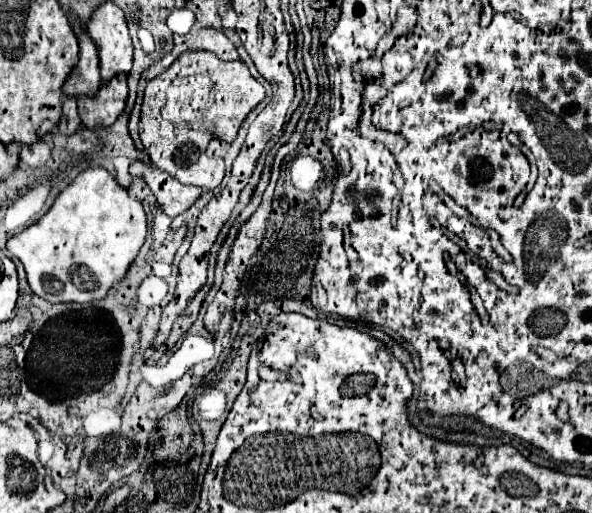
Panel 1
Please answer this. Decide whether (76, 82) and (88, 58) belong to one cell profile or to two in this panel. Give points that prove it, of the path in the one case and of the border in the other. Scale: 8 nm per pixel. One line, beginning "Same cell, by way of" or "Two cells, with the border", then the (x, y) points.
Same cell, by way of (83, 70)

